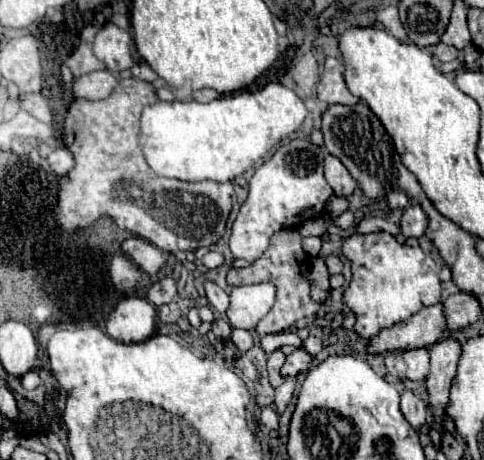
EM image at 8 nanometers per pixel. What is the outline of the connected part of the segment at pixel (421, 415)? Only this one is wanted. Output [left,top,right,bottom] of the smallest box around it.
[401,391,427,431]

